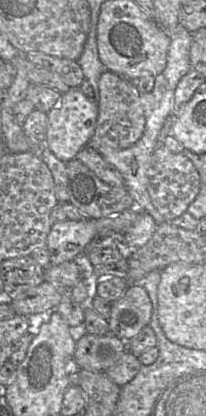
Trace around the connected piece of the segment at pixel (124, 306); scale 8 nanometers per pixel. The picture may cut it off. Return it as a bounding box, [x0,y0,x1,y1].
[109,285,152,341]

